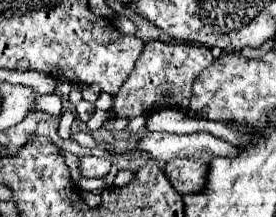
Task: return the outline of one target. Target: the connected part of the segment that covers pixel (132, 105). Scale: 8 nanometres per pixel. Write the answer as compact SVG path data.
M159 40L147 42L143 50L143 58L135 64L125 84L113 96L113 108L109 110L109 118L137 118L141 114L153 114L155 110L165 108L181 108L181 112L189 112L191 102L191 86L195 76L201 70L211 66L215 58L207 46L189 46L189 44L167 44Z

